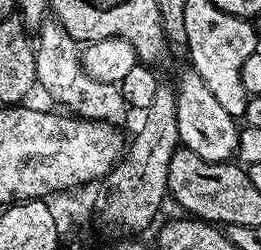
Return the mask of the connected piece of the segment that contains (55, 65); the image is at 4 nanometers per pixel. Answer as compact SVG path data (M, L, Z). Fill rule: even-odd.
M47 20L42 23L42 29L37 31L36 76L38 86L54 102L59 102L63 111L80 118L92 118L95 122L121 123L121 118L128 114L124 96L112 82L101 82L92 76L82 66L79 43L68 36L66 29L57 20Z

